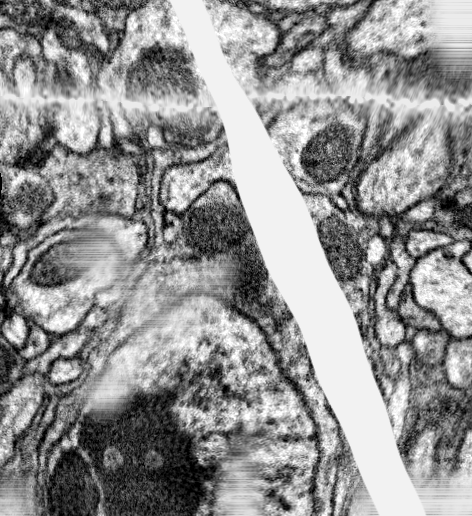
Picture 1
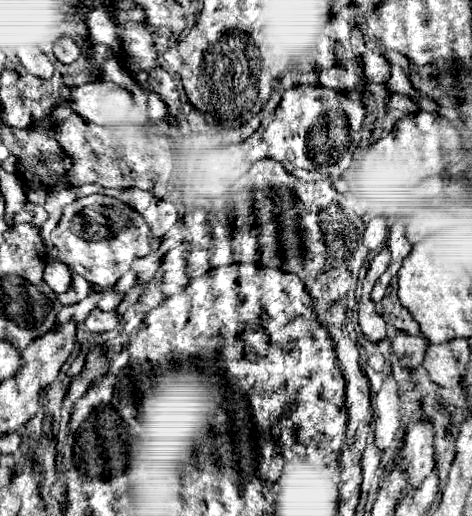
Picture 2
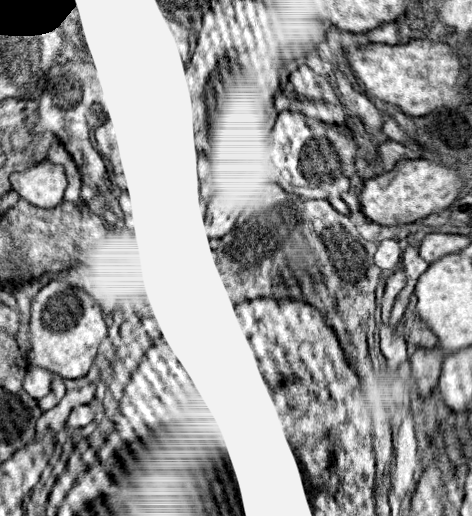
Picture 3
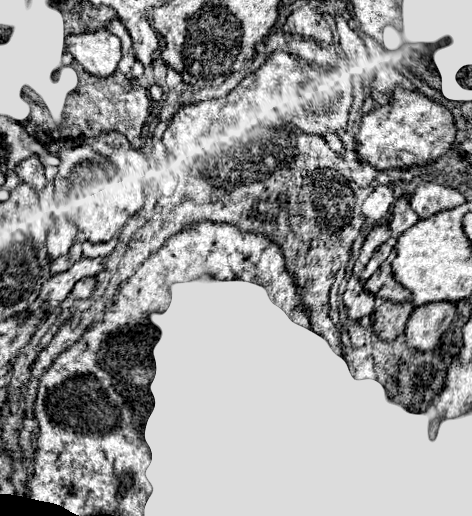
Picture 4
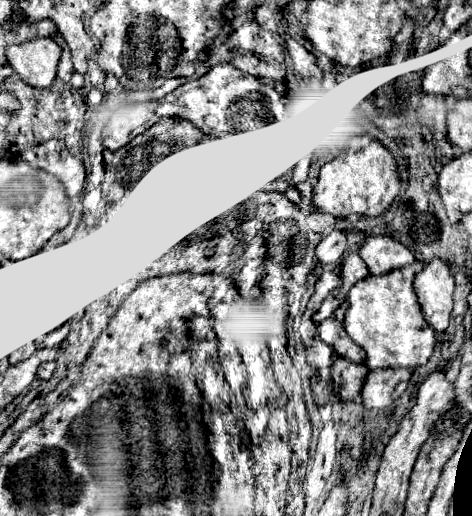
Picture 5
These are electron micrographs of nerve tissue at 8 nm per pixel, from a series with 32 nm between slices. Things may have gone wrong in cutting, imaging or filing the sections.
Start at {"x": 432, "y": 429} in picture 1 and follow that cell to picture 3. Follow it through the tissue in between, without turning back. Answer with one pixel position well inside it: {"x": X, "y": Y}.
{"x": 426, "y": 503}

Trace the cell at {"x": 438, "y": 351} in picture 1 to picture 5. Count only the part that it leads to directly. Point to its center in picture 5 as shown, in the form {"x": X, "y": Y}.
{"x": 348, "y": 379}

